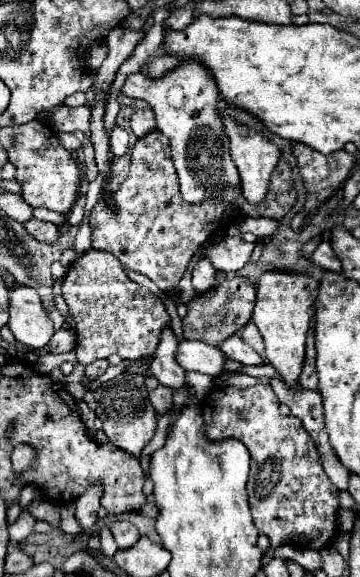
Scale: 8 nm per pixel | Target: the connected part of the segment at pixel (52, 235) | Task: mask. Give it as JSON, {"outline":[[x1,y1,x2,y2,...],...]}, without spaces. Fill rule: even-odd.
{"outline":[[30,219,30,221,26,221,24,227,32,237,36,237,42,243,58,243,58,239,60,239,60,227,54,225,54,223]]}

